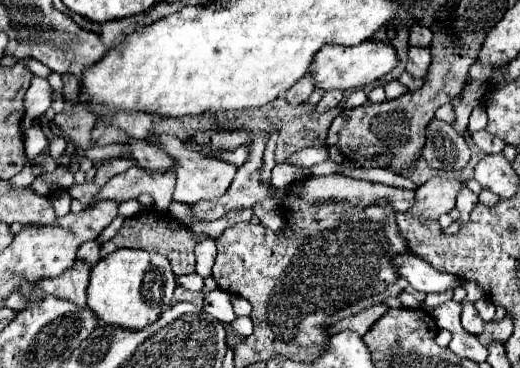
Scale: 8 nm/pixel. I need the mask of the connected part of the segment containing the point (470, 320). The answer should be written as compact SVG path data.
M463 300L461 302L461 306L463 306L463 312L461 312L461 324L463 324L463 328L467 330L467 332L471 332L471 334L481 334L483 332L483 320L481 320L481 316L479 316L479 312L475 310L475 306L473 306L473 302L467 302L467 300Z

